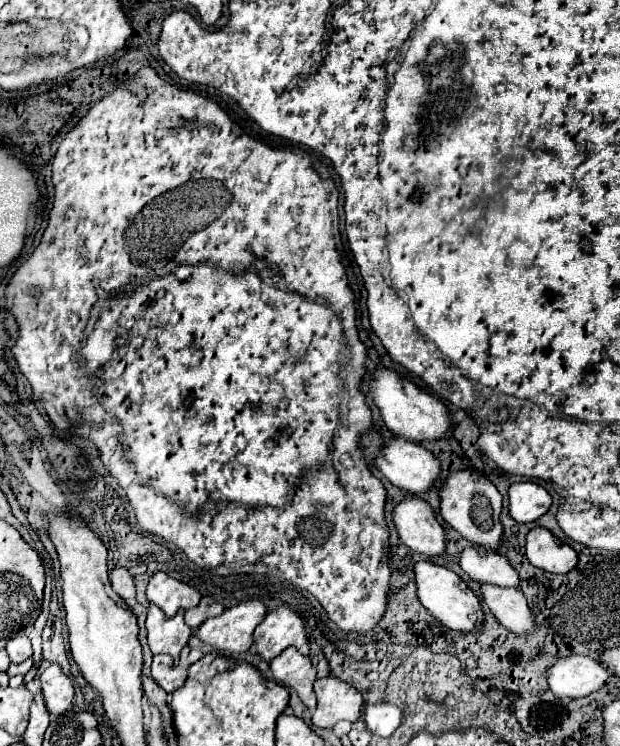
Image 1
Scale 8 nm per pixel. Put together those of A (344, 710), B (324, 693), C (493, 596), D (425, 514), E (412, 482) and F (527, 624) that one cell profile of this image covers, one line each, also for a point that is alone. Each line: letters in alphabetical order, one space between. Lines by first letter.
A B
C F
D
E

